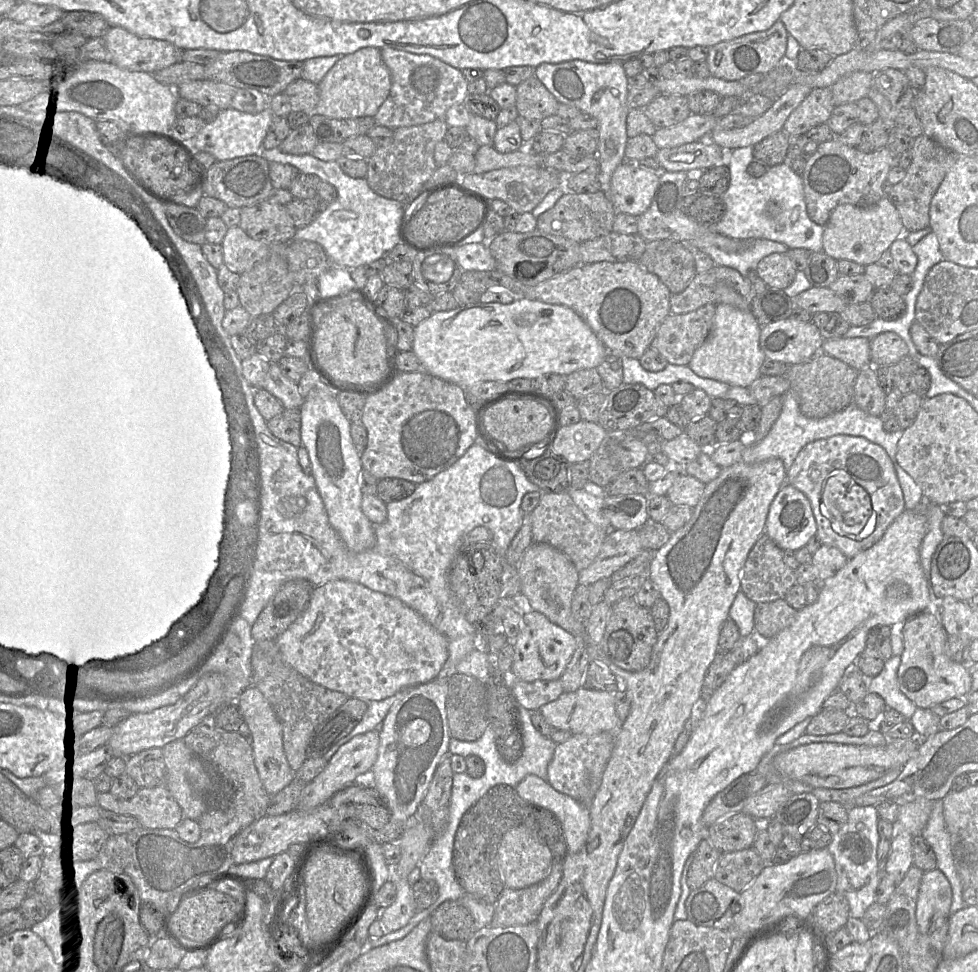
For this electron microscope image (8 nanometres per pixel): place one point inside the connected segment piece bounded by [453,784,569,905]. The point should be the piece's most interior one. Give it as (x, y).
(475, 855)

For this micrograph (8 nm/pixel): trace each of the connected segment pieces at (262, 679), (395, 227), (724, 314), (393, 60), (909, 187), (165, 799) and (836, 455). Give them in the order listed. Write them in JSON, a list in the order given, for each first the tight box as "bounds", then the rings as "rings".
[{"bounds":[251,639,348,771],"rings":[[[276,639],[255,641],[251,655],[251,667],[251,686],[255,686],[260,690],[274,710],[282,726],[283,747],[286,759],[291,769],[297,771],[307,759],[306,747],[314,729],[344,704],[348,697],[341,692],[330,690],[312,682],[290,667],[282,657]]]},{"bounds":[261,147,402,269],"rings":[[[279,147],[261,149],[261,156],[268,162],[290,164],[300,173],[316,175],[320,180],[332,184],[337,192],[337,198],[328,207],[319,212],[316,218],[307,226],[297,228],[293,240],[307,240],[321,245],[333,266],[353,269],[377,259],[382,259],[398,243],[399,225],[401,220],[402,204],[397,200],[388,199],[375,193],[365,178],[352,178],[345,174],[336,161],[323,161],[311,154],[293,155],[282,152]]]},{"bounds":[688,304,766,388],"rings":[[[717,304],[711,331],[705,342],[694,352],[688,366],[700,377],[724,382],[730,387],[749,388],[761,376],[760,368],[766,359],[760,347],[760,330],[761,326],[751,310],[744,311],[728,304]]]},{"bounds":[374,47,468,129],"rings":[[[392,47],[381,48],[384,63],[391,74],[391,89],[374,116],[376,125],[391,129],[416,126],[444,119],[447,110],[465,103],[468,81],[462,71],[428,54],[416,54]]]},{"bounds":[887,133,957,231],"rings":[[[924,133],[914,139],[912,163],[906,170],[903,180],[893,185],[887,195],[898,210],[907,230],[918,231],[930,226],[932,198],[955,163],[957,156]]]},{"bounds":[98,786,184,830],"rings":[[[163,786],[140,788],[129,800],[119,800],[110,792],[99,793],[98,805],[106,811],[134,817],[147,829],[175,830],[184,818],[180,805]]]},{"bounds":[787,435,906,559],"rings":[[[835,435],[805,445],[787,472],[787,483],[809,500],[816,522],[816,537],[823,545],[839,549],[847,559],[871,548],[889,526],[906,510],[902,489],[893,462],[883,447],[850,435]]]}]

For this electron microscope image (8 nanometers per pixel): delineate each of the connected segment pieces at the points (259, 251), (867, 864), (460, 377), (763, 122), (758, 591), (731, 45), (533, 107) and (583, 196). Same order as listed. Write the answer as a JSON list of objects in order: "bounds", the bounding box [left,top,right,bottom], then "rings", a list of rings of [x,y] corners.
[{"bounds":[221,226,270,274],"rings":[[[240,226],[228,228],[221,246],[224,265],[238,274],[252,269],[270,252],[270,244],[250,237]]]},{"bounds":[828,805,880,919],"rings":[[[873,805],[848,809],[846,824],[833,834],[828,850],[833,856],[837,873],[836,891],[843,894],[849,903],[850,916],[861,919],[867,908],[876,900],[880,882],[877,849],[880,840],[878,815]]]},{"bounds":[412,299,607,388],"rings":[[[516,299],[510,304],[476,302],[459,305],[450,311],[433,312],[414,327],[412,351],[423,370],[460,388],[469,388],[482,381],[534,380],[545,374],[567,376],[574,371],[597,368],[607,356],[605,347],[575,311],[530,299]]]},{"bounds":[700,85,813,151],"rings":[[[792,85],[777,98],[772,106],[748,125],[731,130],[714,129],[700,141],[714,142],[725,151],[754,146],[767,136],[783,130],[790,114],[801,104],[813,88],[805,85]]]},{"bounds":[740,534,795,604],"rings":[[[763,534],[750,550],[740,576],[740,590],[755,604],[784,599],[787,591],[795,585],[795,570],[783,562],[782,550]]]},{"bounds":[705,20,788,81],"rings":[[[778,20],[765,31],[746,34],[708,47],[705,62],[711,76],[727,81],[739,81],[750,75],[764,74],[784,62],[787,38],[788,32],[784,24]]]},{"bounds":[515,74,558,120],"rings":[[[534,74],[516,86],[515,107],[520,117],[542,120],[556,114],[558,104]]]},{"bounds":[536,191,617,243],"rings":[[[602,191],[566,192],[552,208],[536,218],[537,229],[582,243],[610,233],[617,213],[610,199]]]}]

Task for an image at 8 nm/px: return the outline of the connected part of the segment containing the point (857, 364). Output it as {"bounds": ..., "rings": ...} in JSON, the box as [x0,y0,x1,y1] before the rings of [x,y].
{"bounds":[821,337,872,371],"rings":[[[865,337],[827,339],[821,352],[845,362],[858,371],[872,366],[870,339]]]}

